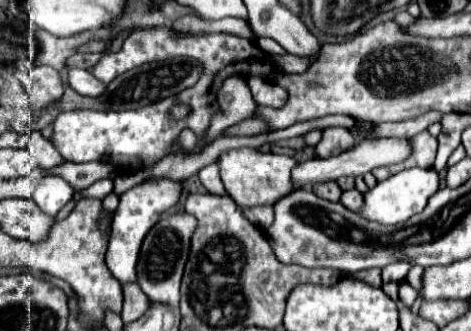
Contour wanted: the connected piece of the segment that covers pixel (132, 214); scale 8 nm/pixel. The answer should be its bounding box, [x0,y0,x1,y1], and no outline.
[107,177,181,283]

